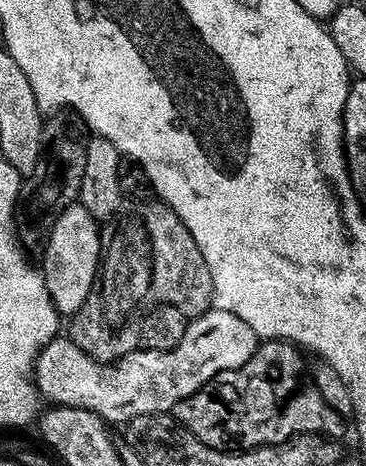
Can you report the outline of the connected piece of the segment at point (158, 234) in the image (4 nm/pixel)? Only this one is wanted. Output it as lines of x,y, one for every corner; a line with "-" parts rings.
159,199
151,200
125,200
107,218
100,238
100,273
86,303
71,318
70,340
84,353
105,363
133,352
134,345
120,341
120,332
128,317
135,315
136,301
173,305
192,319
209,312
214,305
210,267
202,259
194,235
186,231
182,219
170,206

